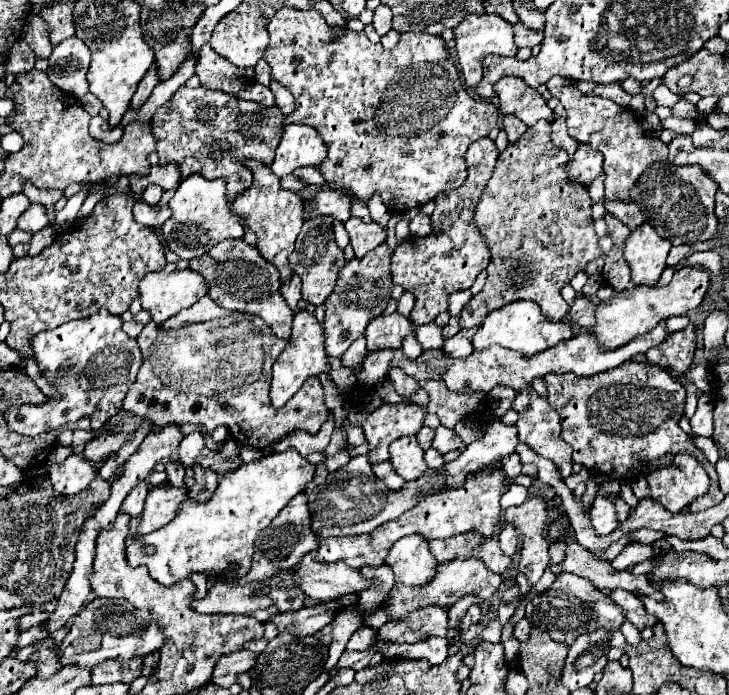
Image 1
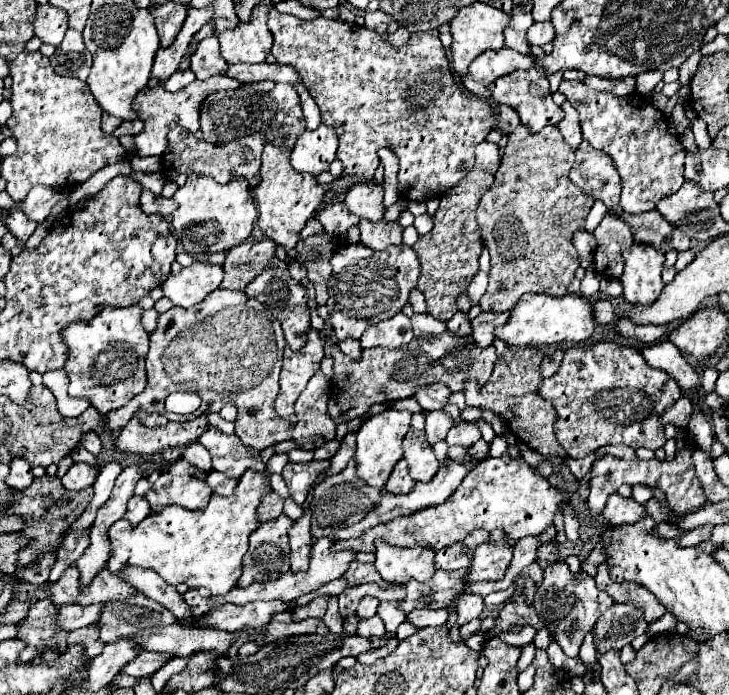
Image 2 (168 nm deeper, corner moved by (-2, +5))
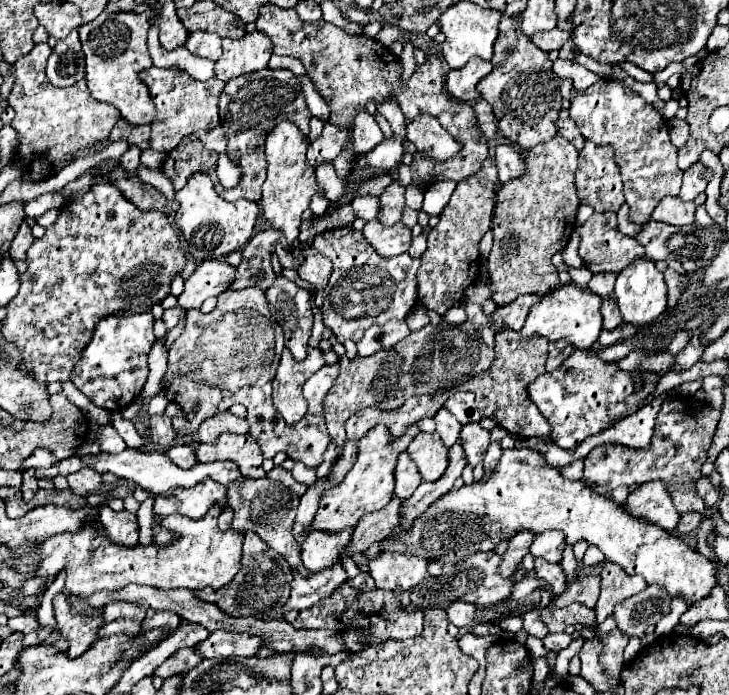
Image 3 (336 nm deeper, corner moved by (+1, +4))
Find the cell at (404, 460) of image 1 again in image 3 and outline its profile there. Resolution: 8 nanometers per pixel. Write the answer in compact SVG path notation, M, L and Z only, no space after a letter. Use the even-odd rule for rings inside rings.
M420 432L408 446L410 458L416 462L422 480L438 480L448 466L448 448L442 444L438 434Z

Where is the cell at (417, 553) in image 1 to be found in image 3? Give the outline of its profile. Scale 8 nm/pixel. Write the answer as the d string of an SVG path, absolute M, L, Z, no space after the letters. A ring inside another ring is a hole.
M382 552L378 558L370 560L368 572L376 580L378 588L410 590L414 584L422 582L428 576L426 566L428 562L418 556Z

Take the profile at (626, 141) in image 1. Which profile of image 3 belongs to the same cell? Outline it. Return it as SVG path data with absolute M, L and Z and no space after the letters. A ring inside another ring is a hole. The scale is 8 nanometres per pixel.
M602 78L586 90L572 92L570 116L586 140L614 148L626 204L630 206L630 222L644 224L664 196L676 196L680 192L682 170L678 168L678 148L670 142L668 124L660 112L636 92L624 90L622 84L612 78Z

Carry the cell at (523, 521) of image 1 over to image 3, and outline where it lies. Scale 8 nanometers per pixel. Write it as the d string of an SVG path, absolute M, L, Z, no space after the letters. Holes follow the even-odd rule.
M542 532L534 538L532 546L530 546L530 552L534 556L542 556L546 562L560 562L562 560L562 550L564 550L566 542L564 542L564 536L562 532Z

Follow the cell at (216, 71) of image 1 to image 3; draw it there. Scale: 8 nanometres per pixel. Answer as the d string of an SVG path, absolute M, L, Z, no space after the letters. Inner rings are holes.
M194 32L188 36L186 48L200 58L208 58L212 62L216 62L222 54L222 46L220 46L220 36L214 36L210 32Z

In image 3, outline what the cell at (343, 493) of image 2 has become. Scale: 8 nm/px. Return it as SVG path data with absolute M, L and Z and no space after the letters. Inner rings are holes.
M314 530L314 534L308 534L304 544L302 544L302 564L310 572L320 572L324 568L330 568L338 562L338 554L344 544L348 544L352 532L344 530L342 534L332 534L332 532L322 532Z

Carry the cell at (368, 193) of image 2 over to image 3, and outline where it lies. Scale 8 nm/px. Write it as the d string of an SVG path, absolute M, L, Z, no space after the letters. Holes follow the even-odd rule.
M392 182L382 196L378 198L380 210L378 210L378 222L384 226L392 226L400 222L402 208L404 208L404 188L398 182Z

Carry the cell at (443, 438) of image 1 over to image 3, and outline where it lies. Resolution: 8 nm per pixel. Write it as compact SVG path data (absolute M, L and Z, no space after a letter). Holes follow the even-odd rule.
M472 422L472 424L464 424L460 430L460 442L466 454L466 460L470 466L476 466L482 462L484 452L490 444L490 432L480 428L480 424Z

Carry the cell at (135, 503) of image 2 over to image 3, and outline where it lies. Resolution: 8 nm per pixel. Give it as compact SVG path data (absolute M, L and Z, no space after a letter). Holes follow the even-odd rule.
M104 506L100 520L106 524L108 536L116 544L134 546L138 542L138 522L136 522L136 514L132 514L128 510L114 512L108 506Z

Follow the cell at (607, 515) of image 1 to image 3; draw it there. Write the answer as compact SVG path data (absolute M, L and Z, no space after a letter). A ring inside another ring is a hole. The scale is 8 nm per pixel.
M652 480L650 484L638 486L634 492L630 492L624 504L628 514L642 518L650 524L658 524L666 530L674 530L680 518L670 500L670 494L666 492L666 488L662 488L660 480Z

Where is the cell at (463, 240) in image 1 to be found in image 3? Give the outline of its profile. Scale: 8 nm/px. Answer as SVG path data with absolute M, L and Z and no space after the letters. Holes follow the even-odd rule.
M486 158L482 168L472 174L470 178L464 178L462 182L458 182L456 190L452 192L450 202L446 204L446 208L440 214L440 222L430 230L428 234L428 248L426 252L420 256L422 264L418 268L418 298L422 300L422 304L438 314L448 312L450 308L456 308L462 304L462 296L464 290L476 280L478 276L478 242L480 238L490 230L490 220L492 220L492 208L494 208L494 186L498 184L498 170L496 170L496 162L494 158Z

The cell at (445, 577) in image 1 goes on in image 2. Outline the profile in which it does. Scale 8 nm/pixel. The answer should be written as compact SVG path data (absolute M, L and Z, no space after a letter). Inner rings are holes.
M489 541L479 545L471 561L471 573L467 581L477 583L503 579L511 563L511 557L513 557L513 541L497 541L497 543Z

